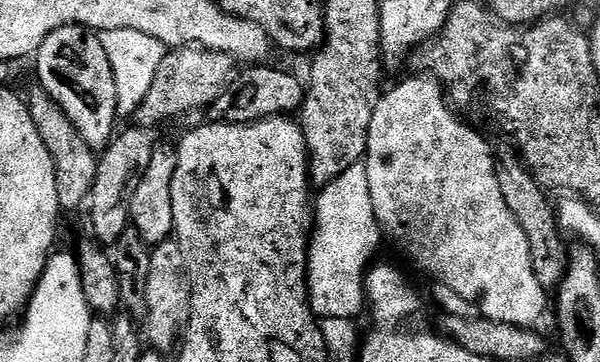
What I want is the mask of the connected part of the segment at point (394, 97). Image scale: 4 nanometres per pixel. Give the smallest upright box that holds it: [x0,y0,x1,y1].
[363,76,546,327]

